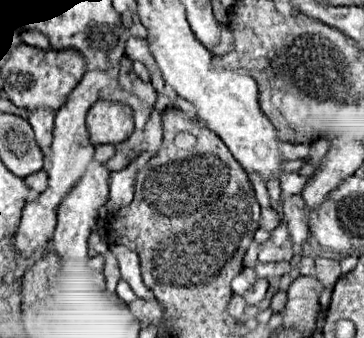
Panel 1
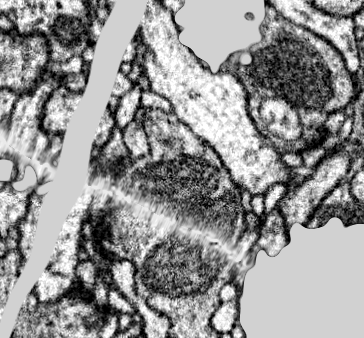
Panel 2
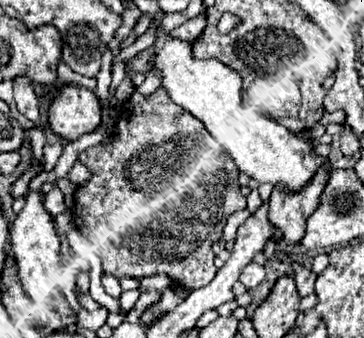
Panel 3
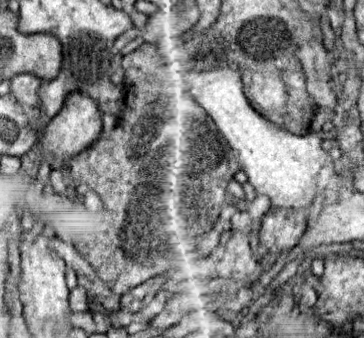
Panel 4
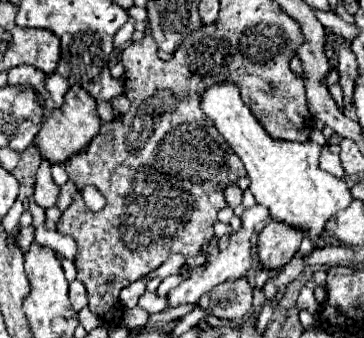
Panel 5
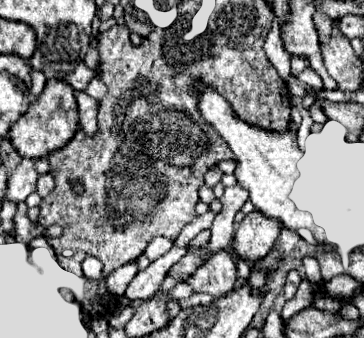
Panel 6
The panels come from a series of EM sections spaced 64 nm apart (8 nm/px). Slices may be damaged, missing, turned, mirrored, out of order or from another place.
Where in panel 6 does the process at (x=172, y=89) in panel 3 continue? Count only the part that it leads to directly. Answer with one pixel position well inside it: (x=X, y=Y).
(x=282, y=183)

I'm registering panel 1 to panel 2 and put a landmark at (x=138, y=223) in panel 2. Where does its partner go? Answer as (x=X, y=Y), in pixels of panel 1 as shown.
(x=138, y=216)

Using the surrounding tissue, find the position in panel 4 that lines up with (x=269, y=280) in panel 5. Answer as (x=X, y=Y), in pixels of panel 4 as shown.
(x=269, y=274)

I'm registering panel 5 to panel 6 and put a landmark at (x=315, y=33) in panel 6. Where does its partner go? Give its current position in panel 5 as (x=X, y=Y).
(x=338, y=54)

